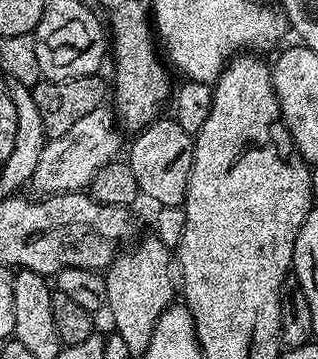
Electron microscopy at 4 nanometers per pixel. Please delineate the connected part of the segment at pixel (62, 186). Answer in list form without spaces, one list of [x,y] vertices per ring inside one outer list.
[[[103,107],[96,111],[91,111],[88,115],[84,115],[84,119],[79,119],[72,126],[72,131],[64,131],[64,135],[49,138],[43,144],[40,151],[40,159],[34,168],[34,176],[32,185],[39,189],[39,194],[53,195],[56,193],[76,193],[85,190],[87,187],[93,186],[94,177],[101,169],[108,167],[113,161],[119,160],[121,151],[124,149],[124,141],[122,145],[122,133],[119,122],[116,120],[116,113],[113,108]]]

